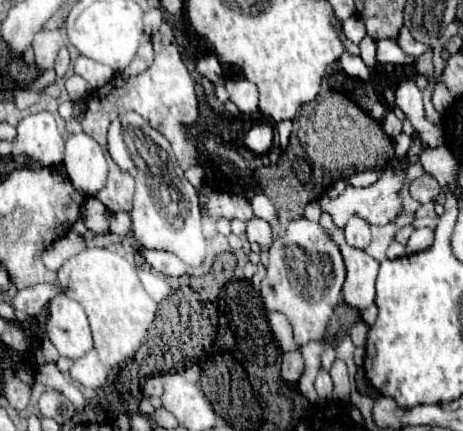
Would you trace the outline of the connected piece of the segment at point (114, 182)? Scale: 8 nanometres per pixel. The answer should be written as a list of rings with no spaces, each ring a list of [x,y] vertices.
[[[108,157],[110,173],[108,173],[108,185],[96,195],[112,213],[116,211],[130,211],[132,209],[132,193],[134,193],[134,181],[128,173],[120,171],[118,165]]]

